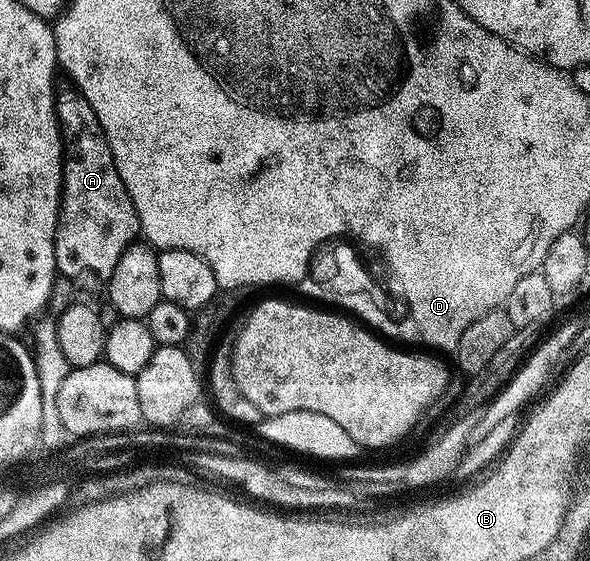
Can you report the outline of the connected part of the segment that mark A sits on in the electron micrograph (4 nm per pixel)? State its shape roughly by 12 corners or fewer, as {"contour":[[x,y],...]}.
{"contour":[[59,91],[62,208],[56,272],[109,285],[139,239],[108,138]]}

